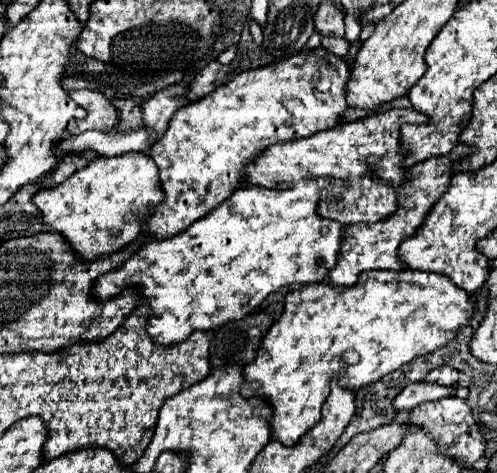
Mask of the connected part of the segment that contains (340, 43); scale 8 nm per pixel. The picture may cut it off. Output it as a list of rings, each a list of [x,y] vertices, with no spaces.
[[[325,36],[325,38],[323,38],[323,42],[321,42],[321,46],[323,46],[323,48],[327,48],[329,52],[337,54],[337,56],[345,56],[351,44],[349,44],[345,38],[333,38],[333,36],[329,38],[329,36]]]

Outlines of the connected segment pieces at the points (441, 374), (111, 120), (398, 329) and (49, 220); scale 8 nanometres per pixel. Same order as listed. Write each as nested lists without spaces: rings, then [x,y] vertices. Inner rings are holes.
[[[439,366],[425,376],[425,382],[441,384],[441,386],[453,386],[453,384],[457,384],[457,380],[459,380],[459,372],[451,366]]]
[[[71,90],[69,96],[87,110],[85,120],[77,120],[75,128],[69,128],[71,134],[79,134],[83,130],[99,130],[109,132],[117,122],[117,110],[101,92],[95,90]]]
[[[367,270],[361,272],[355,286],[343,288],[331,284],[301,286],[299,290],[293,290],[285,296],[285,310],[281,318],[265,334],[257,358],[245,366],[245,386],[241,388],[241,394],[259,394],[271,402],[271,438],[277,438],[279,442],[291,446],[319,422],[321,406],[329,396],[329,386],[333,380],[337,380],[343,388],[359,390],[361,386],[367,386],[381,376],[397,370],[401,364],[445,346],[469,324],[473,314],[475,302],[471,294],[455,286],[443,274],[423,270]],[[345,350],[355,350],[361,356],[359,362],[345,364]]]
[[[127,152],[113,158],[99,156],[63,184],[41,188],[33,198],[43,212],[45,224],[61,232],[83,260],[109,256],[135,242],[145,228],[145,220],[161,200],[163,188],[159,182],[159,168],[145,152]]]

